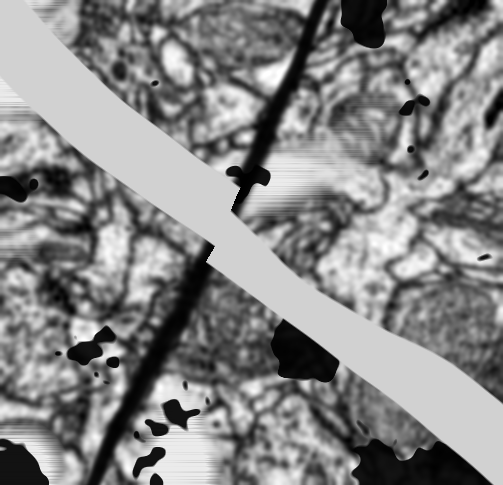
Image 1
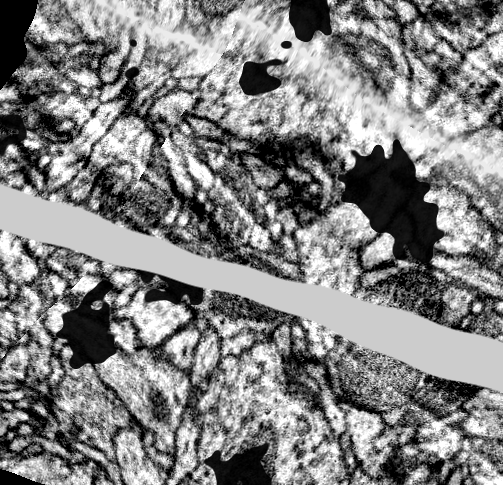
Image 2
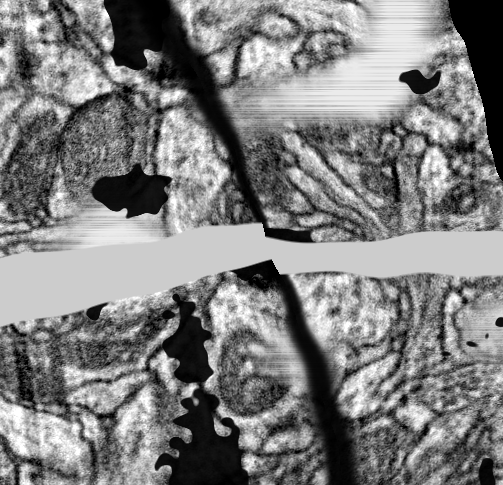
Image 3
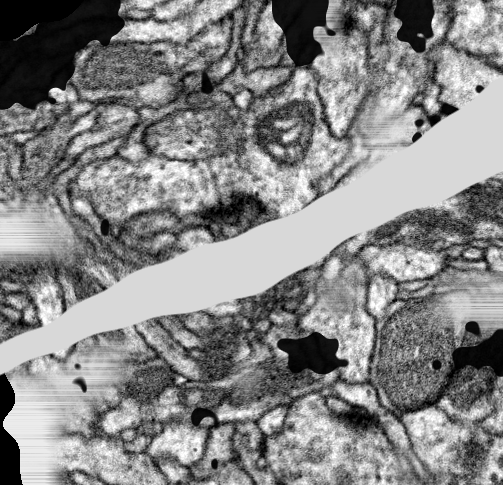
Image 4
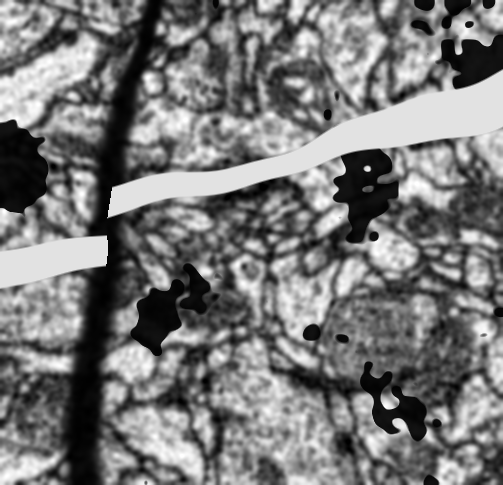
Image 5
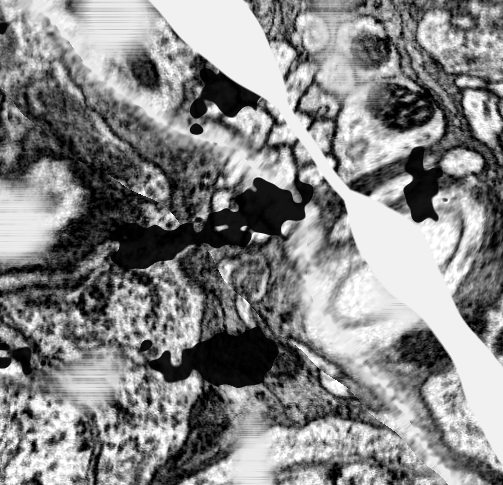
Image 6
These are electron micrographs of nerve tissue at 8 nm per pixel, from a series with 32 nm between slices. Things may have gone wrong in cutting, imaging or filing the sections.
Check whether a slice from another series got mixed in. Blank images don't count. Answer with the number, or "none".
6

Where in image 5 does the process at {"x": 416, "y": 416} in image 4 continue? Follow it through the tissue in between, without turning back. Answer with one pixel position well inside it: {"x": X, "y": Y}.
{"x": 410, "y": 449}

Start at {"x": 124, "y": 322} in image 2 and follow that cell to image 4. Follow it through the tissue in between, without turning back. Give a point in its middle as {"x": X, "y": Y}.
{"x": 174, "y": 472}

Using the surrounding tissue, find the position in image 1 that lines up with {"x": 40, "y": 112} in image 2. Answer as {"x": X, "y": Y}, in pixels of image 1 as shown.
{"x": 36, "y": 242}

